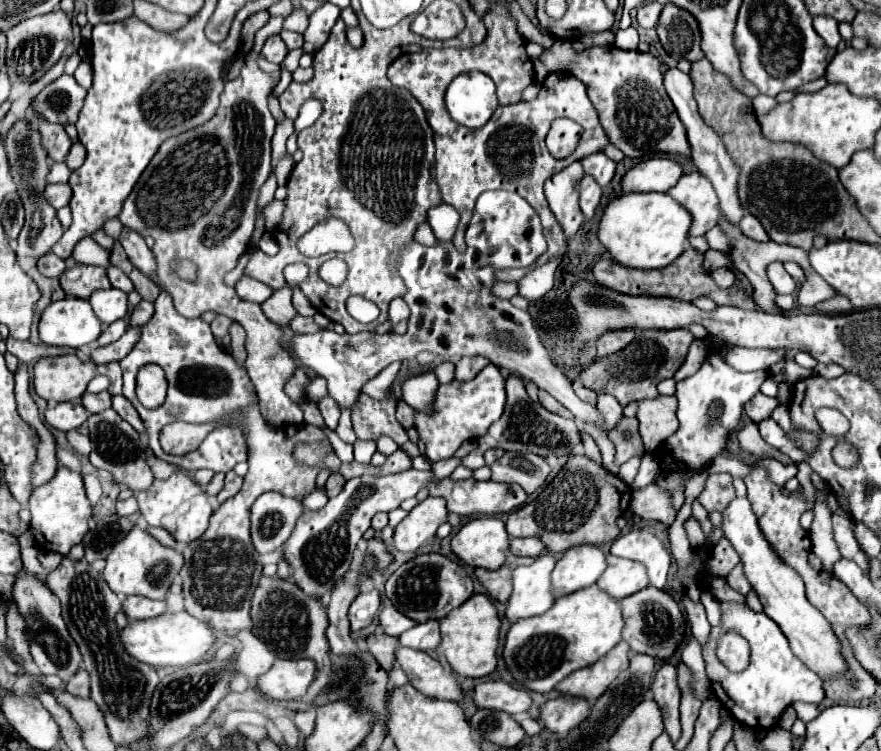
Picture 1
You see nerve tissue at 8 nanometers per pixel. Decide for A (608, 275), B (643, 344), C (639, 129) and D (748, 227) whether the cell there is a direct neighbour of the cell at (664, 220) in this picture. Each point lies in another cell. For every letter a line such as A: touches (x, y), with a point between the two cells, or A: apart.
A: touches (645, 268)
B: apart
C: apart
D: apart

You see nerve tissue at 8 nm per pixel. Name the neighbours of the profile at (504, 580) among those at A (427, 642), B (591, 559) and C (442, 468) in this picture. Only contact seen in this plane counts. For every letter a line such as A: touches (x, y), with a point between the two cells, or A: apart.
A: apart
B: apart
C: apart

